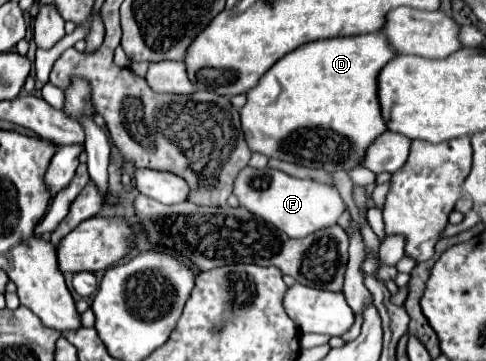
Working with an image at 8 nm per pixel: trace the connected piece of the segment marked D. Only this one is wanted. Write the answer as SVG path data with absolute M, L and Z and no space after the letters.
M383 33L339 37L313 41L297 51L285 55L261 81L249 89L247 103L241 113L241 129L251 151L263 153L269 159L281 159L311 169L339 171L359 165L365 149L385 133L385 121L377 101L377 75L379 69L395 55Z

